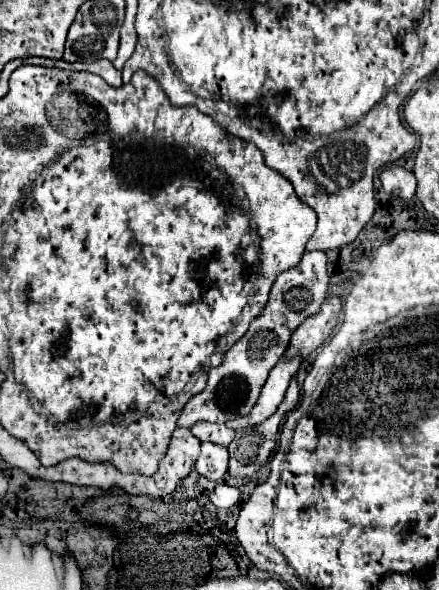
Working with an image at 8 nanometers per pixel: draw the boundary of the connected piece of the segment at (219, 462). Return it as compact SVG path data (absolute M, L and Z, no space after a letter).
M202 443L202 451L194 467L202 477L210 481L220 481L228 471L228 449L222 445Z

